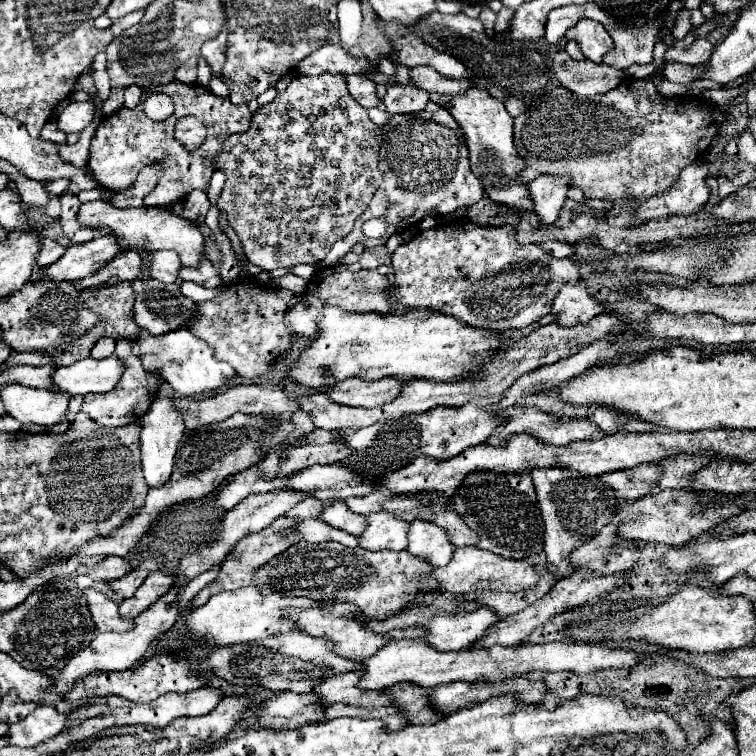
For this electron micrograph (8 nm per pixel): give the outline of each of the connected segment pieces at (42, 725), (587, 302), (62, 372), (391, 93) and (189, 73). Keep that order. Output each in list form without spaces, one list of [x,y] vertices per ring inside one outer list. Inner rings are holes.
[[[40,706],[28,714],[20,724],[12,724],[4,736],[12,746],[36,746],[48,736],[56,736],[66,728],[66,718],[52,706]]]
[[[578,280],[576,284],[564,284],[552,302],[552,314],[556,314],[558,326],[582,324],[602,312],[602,304],[586,292],[582,280]]]
[[[116,356],[104,360],[84,358],[74,362],[72,366],[60,366],[52,372],[52,386],[68,392],[70,396],[76,394],[100,394],[108,392],[116,386],[122,372],[120,360]]]
[[[390,84],[388,92],[384,96],[384,104],[388,114],[410,114],[420,112],[430,100],[430,94],[426,90],[404,86],[404,84]]]
[[[190,56],[180,68],[176,68],[176,80],[184,84],[194,84],[196,82],[196,56]]]

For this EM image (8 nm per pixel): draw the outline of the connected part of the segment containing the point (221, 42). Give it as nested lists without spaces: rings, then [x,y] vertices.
[[[228,24],[222,26],[220,34],[216,38],[210,38],[202,44],[200,54],[206,58],[206,62],[212,68],[212,74],[220,74],[224,64],[224,52],[226,52],[226,40],[228,40]]]

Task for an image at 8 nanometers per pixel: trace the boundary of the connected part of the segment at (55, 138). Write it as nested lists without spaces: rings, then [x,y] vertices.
[[[50,120],[50,122],[46,122],[46,126],[42,128],[40,138],[50,140],[50,142],[54,142],[54,144],[64,144],[66,134],[64,134],[64,132],[60,132],[60,130],[56,128],[56,122],[54,122],[54,120]]]

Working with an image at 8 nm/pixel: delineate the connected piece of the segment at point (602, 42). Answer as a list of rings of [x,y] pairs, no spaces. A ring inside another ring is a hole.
[[[580,20],[576,28],[566,32],[566,38],[576,40],[582,54],[596,64],[602,64],[604,54],[608,54],[614,48],[610,34],[604,30],[600,22],[594,22],[594,20]]]

